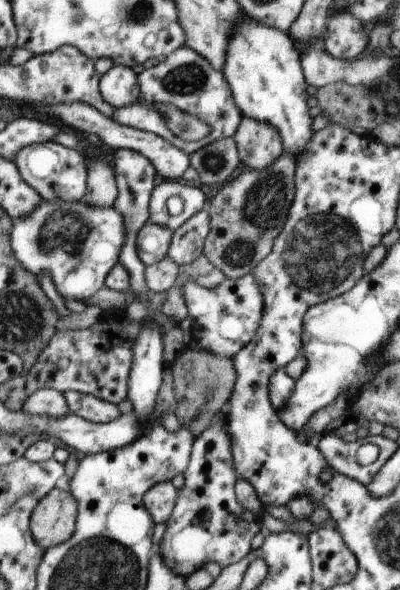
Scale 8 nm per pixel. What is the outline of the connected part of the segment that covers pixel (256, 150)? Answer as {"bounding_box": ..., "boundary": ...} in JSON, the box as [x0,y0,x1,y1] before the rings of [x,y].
{"bounding_box":[232,116,282,169],"boundary":[[[242,116],[242,122],[239,123],[232,137],[239,160],[247,169],[266,168],[281,154],[282,138],[279,132],[267,122],[257,122]]]}

